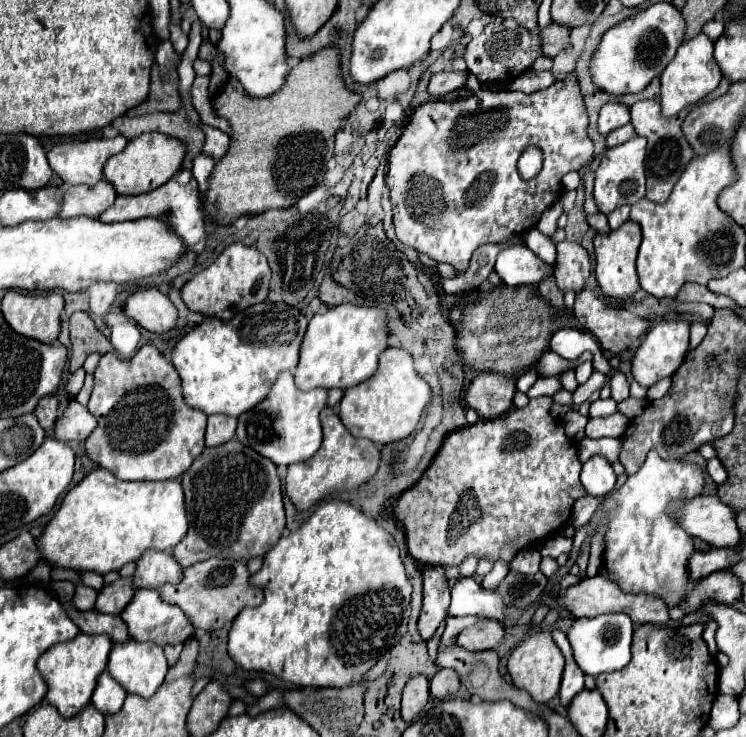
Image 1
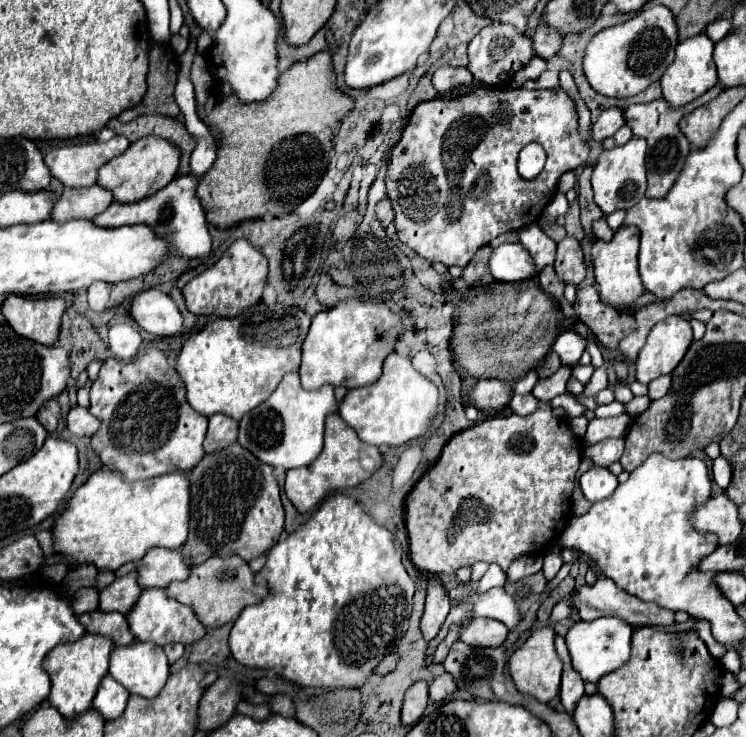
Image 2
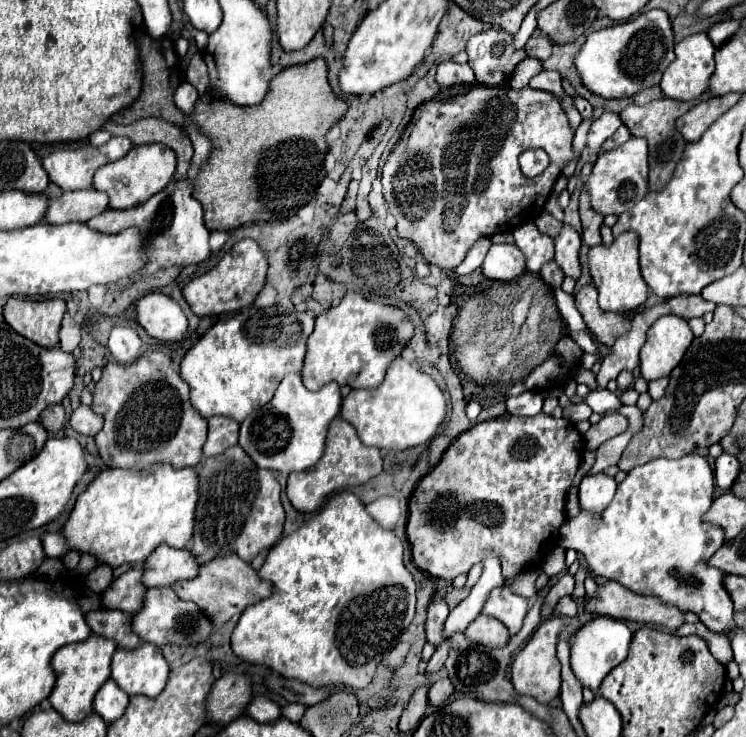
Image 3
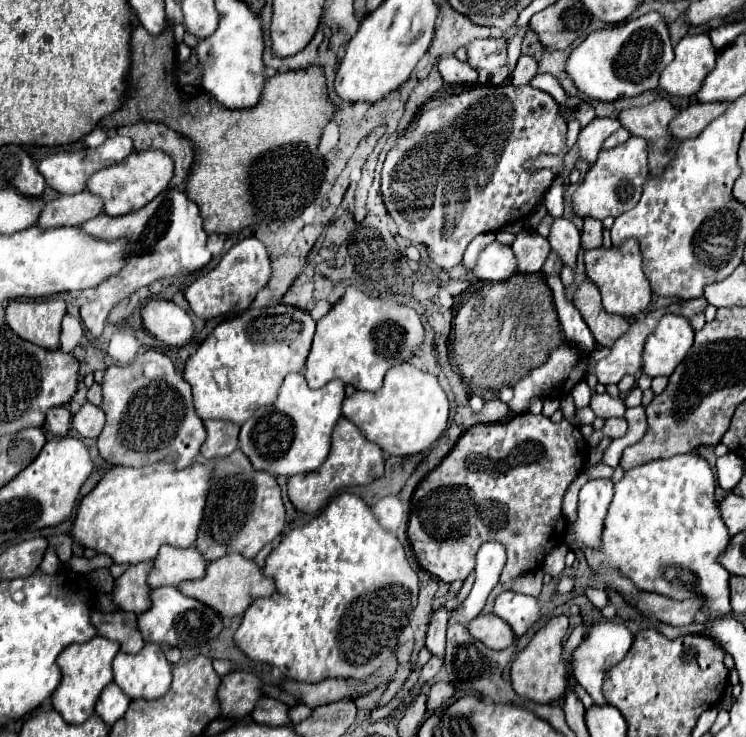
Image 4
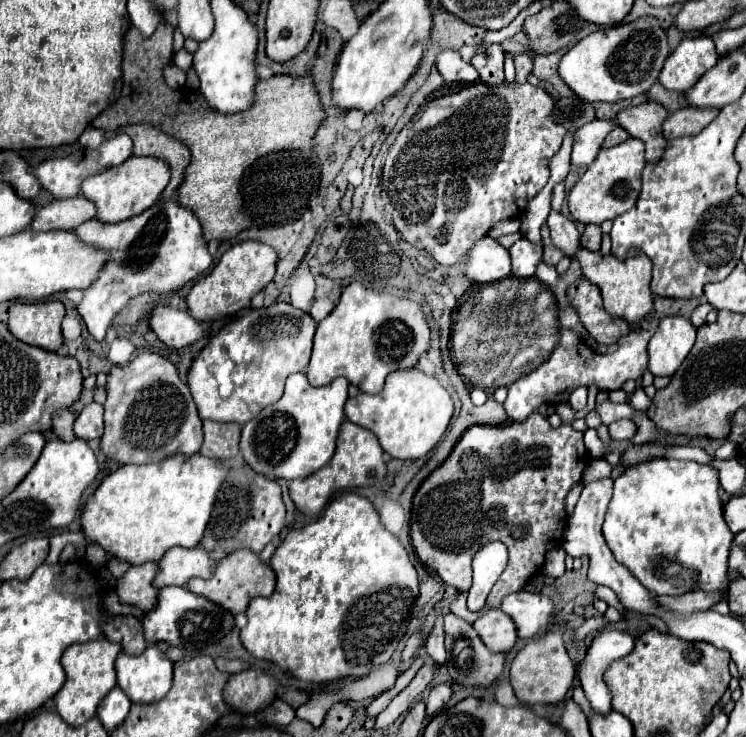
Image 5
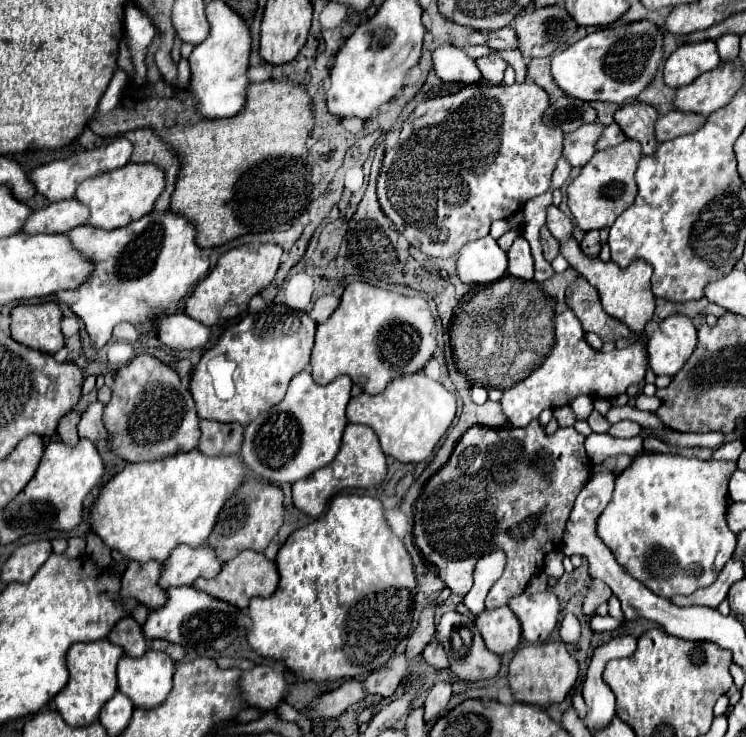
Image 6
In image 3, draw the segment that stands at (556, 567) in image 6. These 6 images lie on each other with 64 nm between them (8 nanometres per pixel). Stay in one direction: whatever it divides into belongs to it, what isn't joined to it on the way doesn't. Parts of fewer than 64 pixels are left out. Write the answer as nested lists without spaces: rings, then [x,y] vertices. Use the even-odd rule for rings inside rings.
[[[560,546],[554,548],[554,550],[546,556],[546,560],[544,560],[544,564],[542,564],[542,572],[548,574],[550,578],[556,576],[556,574],[560,574],[560,572],[566,568],[565,554],[566,550],[564,550],[564,548],[560,548]]]

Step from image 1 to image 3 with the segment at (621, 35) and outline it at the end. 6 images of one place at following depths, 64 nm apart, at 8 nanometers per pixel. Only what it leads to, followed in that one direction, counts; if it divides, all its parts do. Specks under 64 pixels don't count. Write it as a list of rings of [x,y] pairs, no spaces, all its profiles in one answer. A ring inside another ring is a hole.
[[[648,10],[634,20],[592,32],[574,58],[582,84],[602,98],[634,96],[644,88],[658,86],[662,72],[674,60],[672,24],[664,10]]]

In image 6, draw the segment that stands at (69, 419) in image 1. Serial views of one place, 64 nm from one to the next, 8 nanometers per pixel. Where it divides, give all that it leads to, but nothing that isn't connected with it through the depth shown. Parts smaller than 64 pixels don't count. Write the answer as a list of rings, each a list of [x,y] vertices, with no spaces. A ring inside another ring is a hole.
[[[92,402],[88,406],[88,410],[82,414],[80,418],[80,424],[78,424],[78,434],[82,438],[88,438],[92,442],[96,440],[108,440],[108,430],[106,430],[106,424],[104,424],[104,404],[102,402]]]

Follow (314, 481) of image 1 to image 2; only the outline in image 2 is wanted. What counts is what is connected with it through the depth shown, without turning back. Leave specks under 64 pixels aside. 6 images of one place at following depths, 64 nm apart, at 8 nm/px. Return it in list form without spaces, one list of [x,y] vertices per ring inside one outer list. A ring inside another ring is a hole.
[[[332,414],[326,420],[326,436],[324,436],[324,450],[322,454],[308,466],[308,468],[294,468],[286,474],[286,496],[294,504],[298,512],[314,510],[330,492],[337,492],[347,488],[354,488],[360,482],[368,480],[378,468],[382,466],[382,456],[376,446],[364,444],[358,434],[346,426],[346,422]]]

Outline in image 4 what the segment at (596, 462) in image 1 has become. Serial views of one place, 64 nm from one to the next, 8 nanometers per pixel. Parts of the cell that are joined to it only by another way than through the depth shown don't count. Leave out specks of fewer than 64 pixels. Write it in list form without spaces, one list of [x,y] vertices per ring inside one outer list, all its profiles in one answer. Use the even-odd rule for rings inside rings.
[[[588,480],[580,490],[578,518],[570,524],[572,540],[568,548],[580,552],[582,548],[598,548],[602,542],[602,524],[612,500],[612,480]]]

